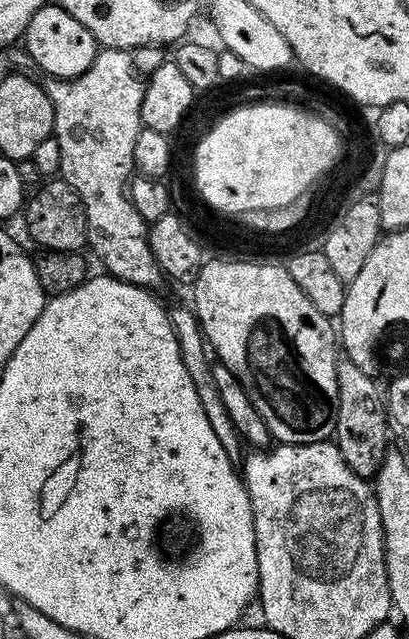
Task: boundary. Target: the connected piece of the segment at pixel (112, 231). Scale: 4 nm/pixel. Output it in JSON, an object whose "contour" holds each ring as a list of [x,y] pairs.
{"contour":[[[102,48],[99,49],[98,55],[92,60],[92,64],[80,76],[75,78],[52,78],[47,77],[44,82],[46,94],[51,98],[52,111],[55,113],[54,129],[52,137],[60,144],[60,178],[61,181],[67,182],[73,190],[80,196],[80,200],[84,204],[84,212],[86,213],[86,241],[88,250],[91,250],[100,261],[106,265],[105,273],[111,278],[119,278],[121,282],[131,282],[134,286],[143,288],[155,288],[161,282],[164,282],[162,269],[156,264],[156,256],[152,256],[152,248],[150,247],[150,235],[148,233],[148,224],[140,216],[140,212],[136,212],[136,208],[132,208],[130,196],[128,193],[128,183],[135,173],[134,153],[136,152],[136,136],[140,136],[143,130],[142,125],[142,105],[144,104],[144,92],[146,84],[144,74],[138,71],[138,62],[134,59],[135,55],[128,50],[120,48]]]}

